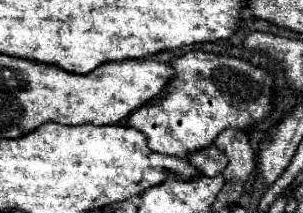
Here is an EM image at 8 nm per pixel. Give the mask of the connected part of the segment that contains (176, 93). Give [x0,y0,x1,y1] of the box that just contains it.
[124,51,272,157]

